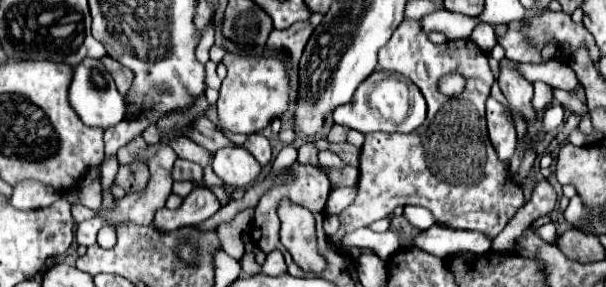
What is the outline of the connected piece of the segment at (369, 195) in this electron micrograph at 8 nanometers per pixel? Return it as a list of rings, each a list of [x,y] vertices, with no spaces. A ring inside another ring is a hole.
[[[404,20],[392,34],[392,38],[378,52],[378,68],[396,72],[410,78],[428,102],[426,122],[410,134],[386,134],[372,132],[360,150],[360,178],[358,194],[354,202],[342,210],[340,218],[346,222],[346,230],[368,226],[384,216],[390,216],[394,208],[406,204],[418,204],[432,212],[436,224],[458,230],[480,230],[488,238],[496,238],[506,222],[514,218],[518,208],[526,202],[520,184],[514,180],[514,172],[508,162],[502,162],[488,138],[486,128],[486,98],[494,84],[494,74],[488,66],[486,52],[480,50],[472,40],[432,44],[420,30],[418,20]],[[444,74],[460,74],[466,78],[466,88],[458,96],[444,96],[438,90],[438,82]]]

